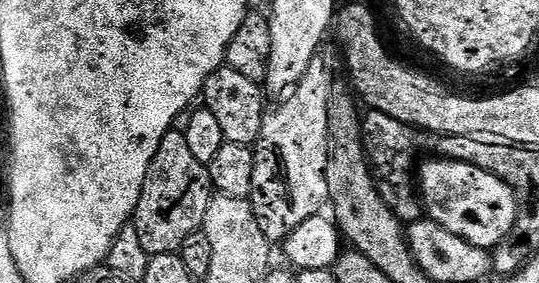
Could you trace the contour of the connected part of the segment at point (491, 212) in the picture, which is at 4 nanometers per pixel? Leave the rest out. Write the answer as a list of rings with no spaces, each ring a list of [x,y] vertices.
[[[437,157],[423,163],[418,170],[418,194],[431,221],[486,251],[497,247],[515,226],[516,193],[498,176],[465,162]]]

